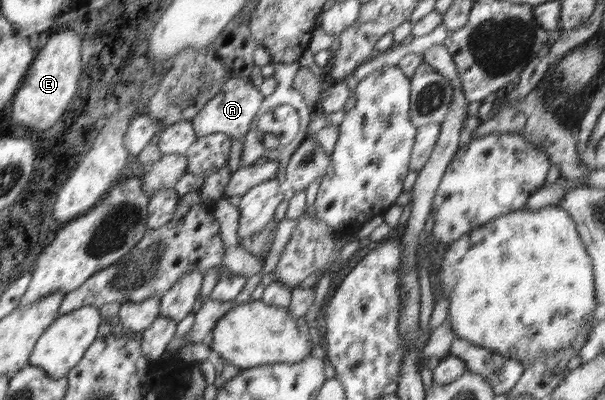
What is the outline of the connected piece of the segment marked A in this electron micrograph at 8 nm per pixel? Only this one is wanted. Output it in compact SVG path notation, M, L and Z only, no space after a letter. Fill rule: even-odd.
M231 78L223 85L207 104L204 109L191 121L195 136L209 137L215 133L227 134L232 143L245 141L247 132L251 129L251 123L264 101L264 96L254 87L249 79Z

